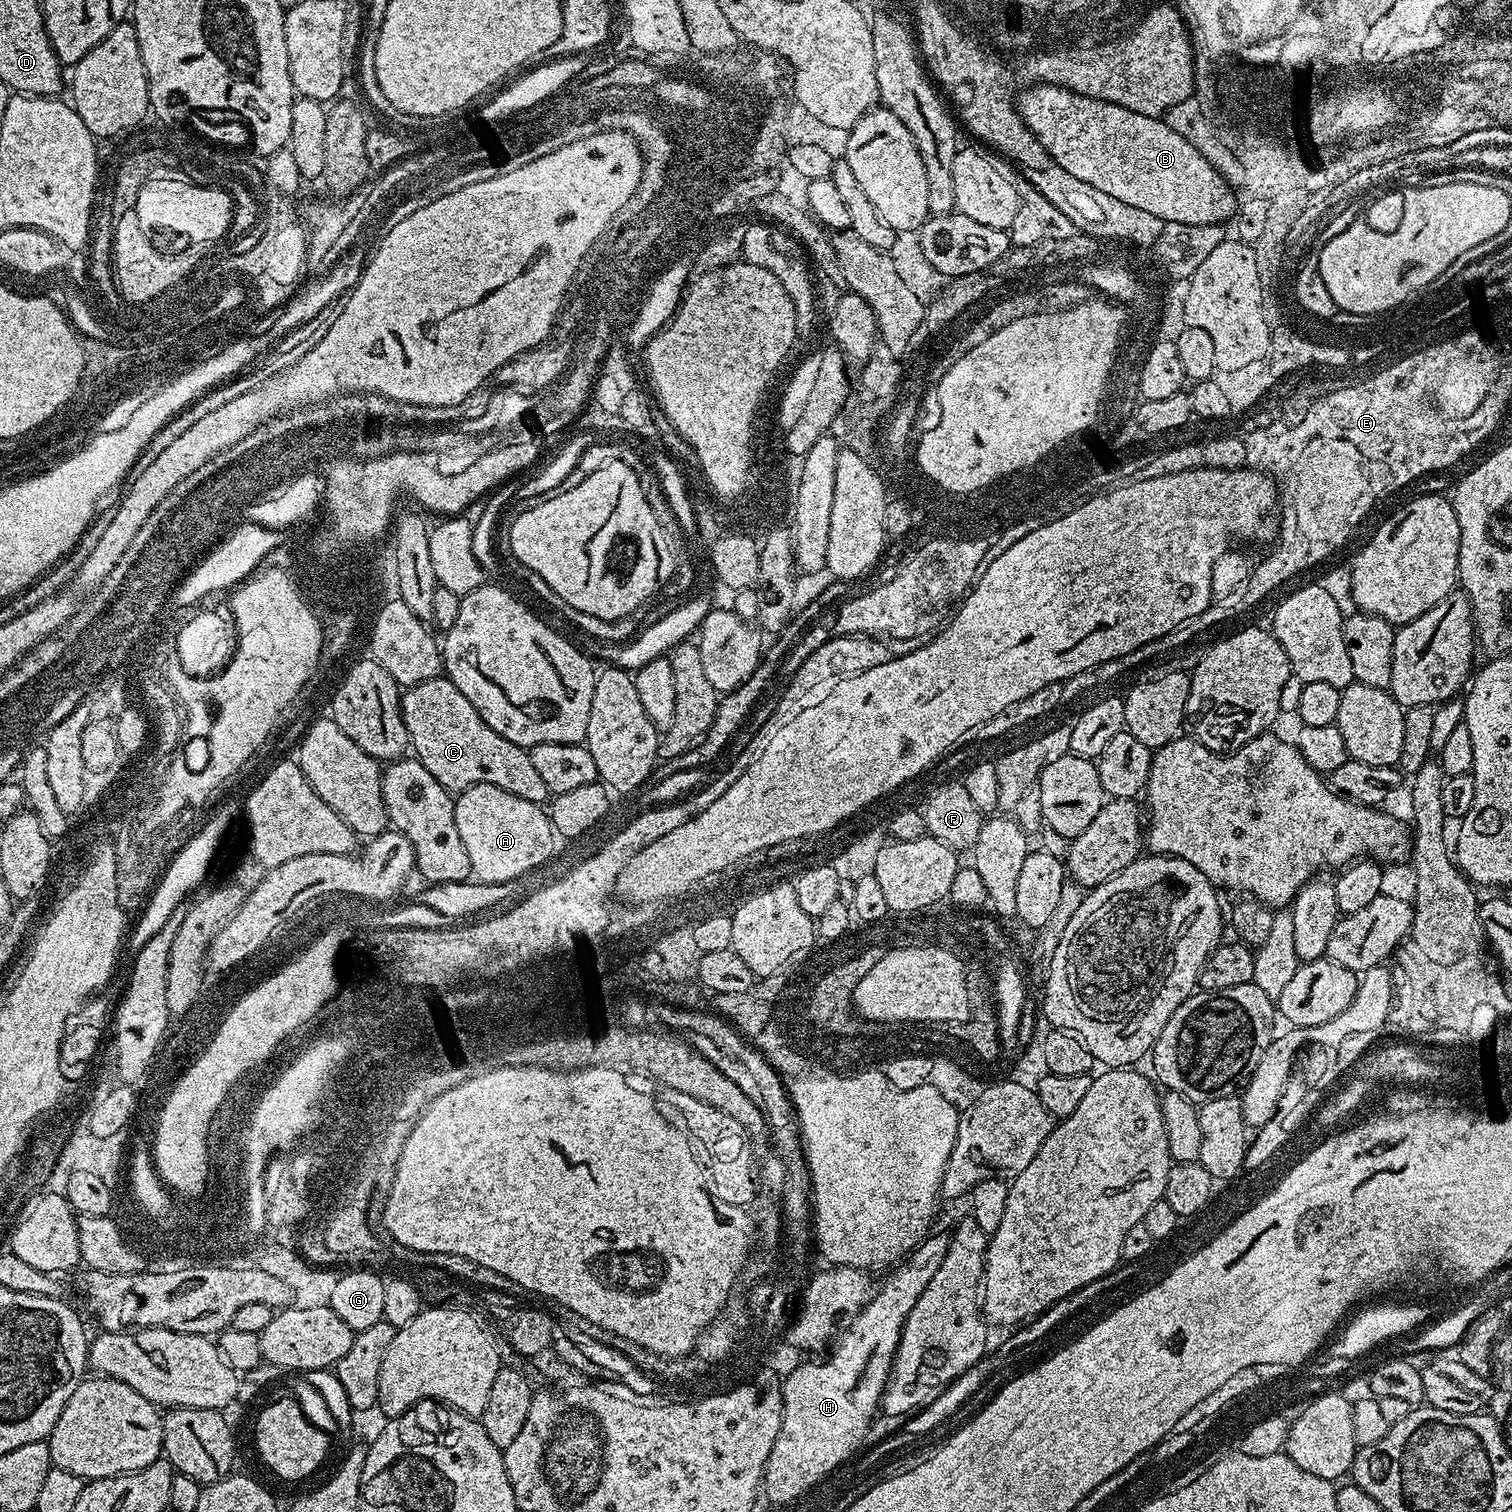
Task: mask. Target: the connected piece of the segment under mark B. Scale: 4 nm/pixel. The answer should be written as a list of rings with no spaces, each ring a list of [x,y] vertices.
[[[1034,84],[1020,96],[1018,100],[1018,111],[1024,120],[1024,125],[1036,136],[1038,142],[1042,142],[1042,146],[1052,156],[1053,164],[1057,164],[1062,170],[1066,170],[1066,174],[1074,174],[1074,178],[1086,182],[1090,186],[1094,186],[1094,190],[1103,190],[1105,194],[1110,194],[1110,198],[1118,198],[1118,202],[1126,202],[1126,206],[1138,206],[1138,210],[1146,210],[1146,214],[1154,214],[1154,218],[1158,218],[1164,222],[1182,222],[1183,224],[1224,224],[1233,216],[1238,208],[1238,200],[1232,197],[1233,189],[1230,187],[1229,181],[1225,178],[1217,168],[1204,157],[1195,146],[1191,145],[1187,138],[1182,134],[1178,134],[1171,129],[1170,124],[1165,124],[1163,119],[1155,116],[1147,116],[1146,114],[1138,114],[1134,110],[1126,110],[1122,106],[1114,106],[1105,100],[1096,99],[1095,95],[1084,96],[1081,92],[1071,92],[1070,89],[1058,84]]]

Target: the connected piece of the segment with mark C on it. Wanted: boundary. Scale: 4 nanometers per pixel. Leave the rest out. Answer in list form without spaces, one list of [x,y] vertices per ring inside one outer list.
[[[438,675],[432,680],[407,689],[400,697],[400,709],[411,755],[420,760],[422,766],[426,766],[426,770],[430,770],[430,774],[434,774],[434,778],[438,778],[438,782],[442,782],[442,786],[449,792],[459,794],[475,784],[489,784],[498,786],[518,798],[526,798],[526,802],[543,805],[549,799],[546,782],[542,782],[534,762],[530,762],[528,749],[510,742],[510,738],[502,738],[498,730],[490,730],[478,710],[474,710],[470,698],[466,698],[466,694],[462,694],[462,690],[458,690],[452,680]]]

